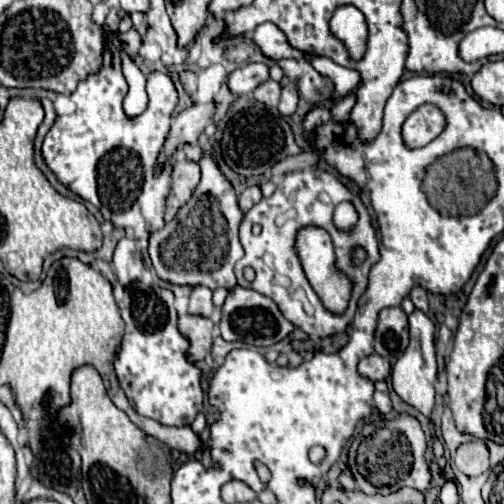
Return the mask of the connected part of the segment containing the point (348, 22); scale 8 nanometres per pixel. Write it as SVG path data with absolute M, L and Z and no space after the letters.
M339 6L329 20L329 30L337 40L344 43L352 59L362 58L366 51L367 22L355 6Z

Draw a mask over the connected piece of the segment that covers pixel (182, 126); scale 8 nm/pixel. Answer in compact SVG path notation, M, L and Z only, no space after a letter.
M207 102L207 104L193 104L189 108L185 108L183 112L179 112L171 124L171 132L167 138L167 146L163 148L159 162L163 164L177 148L181 148L185 142L193 144L197 142L199 134L205 130L205 126L211 122L215 114L215 102Z

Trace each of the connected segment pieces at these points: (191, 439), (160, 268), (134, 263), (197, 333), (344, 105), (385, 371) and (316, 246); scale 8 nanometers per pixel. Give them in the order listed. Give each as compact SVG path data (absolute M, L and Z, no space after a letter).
M157 422L157 430L143 430L143 432L157 438L163 444L167 444L169 448L175 448L189 456L193 456L195 452L201 452L201 448L203 448L203 442L189 426L175 428L175 426L163 426Z
M209 152L201 154L199 166L201 182L197 184L191 200L179 208L175 220L149 234L147 252L157 276L163 282L173 286L207 286L211 290L221 286L231 290L237 286L233 266L243 258L243 248L237 234L243 212L239 210L233 186Z
M123 238L117 244L117 250L115 250L111 264L113 264L113 272L115 272L115 276L123 288L127 288L127 284L141 280L143 262L141 262L141 252L135 246L135 240Z
M185 314L179 318L179 332L189 340L189 350L187 358L191 362L203 360L209 350L211 350L211 340L213 340L213 322L203 316L191 316Z
M349 94L349 96L341 98L339 102L335 102L335 104L329 108L329 116L331 116L331 120L341 122L341 124L343 124L343 122L347 122L347 120L349 120L349 112L351 112L353 104L355 104L355 94Z
M371 354L371 356L367 356L367 358L363 358L363 360L359 362L359 372L361 372L363 376L371 378L373 382L377 382L377 380L385 380L385 378L389 376L391 366L389 366L389 362L387 362L383 356Z
M307 226L303 230L299 230L297 234L297 250L305 268L305 274L311 282L311 286L315 288L317 296L323 300L323 306L329 312L345 312L349 298L351 298L351 288L353 288L353 280L345 274L339 272L335 266L335 252L333 252L333 244L329 240L329 234L323 228L315 228L315 226Z

